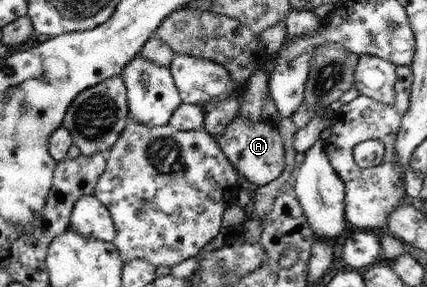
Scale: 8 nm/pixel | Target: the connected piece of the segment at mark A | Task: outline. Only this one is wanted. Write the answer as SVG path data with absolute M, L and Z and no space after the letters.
M235 116L223 136L215 138L223 154L227 156L233 168L255 186L262 187L274 181L280 182L287 175L287 164L283 139L277 129L276 121L252 123Z

